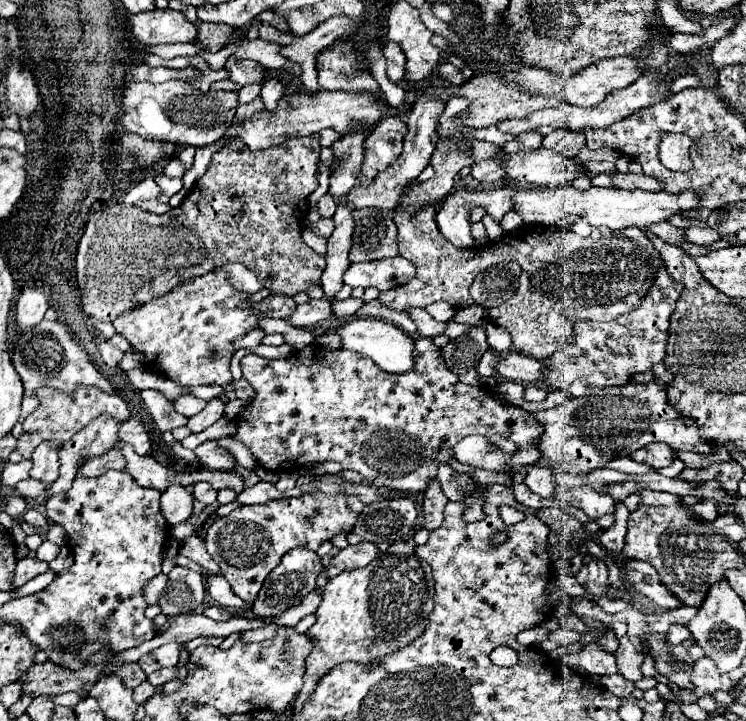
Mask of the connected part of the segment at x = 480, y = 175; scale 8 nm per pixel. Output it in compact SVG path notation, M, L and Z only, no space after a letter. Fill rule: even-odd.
M490 158L490 160L482 160L482 162L476 162L472 166L472 178L478 180L480 184L494 184L498 180L504 178L504 170L500 168L498 160L496 158Z

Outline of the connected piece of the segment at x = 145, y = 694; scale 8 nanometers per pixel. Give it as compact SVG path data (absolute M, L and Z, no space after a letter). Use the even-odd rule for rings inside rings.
M150 682L140 684L138 688L134 688L134 700L136 700L136 704L144 704L154 692L156 692L156 688Z

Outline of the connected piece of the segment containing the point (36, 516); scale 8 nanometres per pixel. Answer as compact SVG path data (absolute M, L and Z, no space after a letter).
M28 510L28 512L22 516L22 522L28 522L28 524L32 524L32 526L36 526L36 528L48 524L46 516L44 516L42 512L38 512L38 510Z

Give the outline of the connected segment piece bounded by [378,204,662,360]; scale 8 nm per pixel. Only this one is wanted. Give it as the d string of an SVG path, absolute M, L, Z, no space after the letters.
M398 204L394 210L398 254L416 266L416 274L406 284L380 292L378 300L394 310L426 308L438 300L458 308L470 306L472 280L484 272L484 268L514 260L522 266L520 286L508 302L490 308L488 314L494 324L510 332L518 352L536 360L546 360L552 352L570 342L576 320L614 320L620 314L638 308L662 264L662 258L646 232L636 226L628 226L620 232L600 228L588 238L580 238L558 226L524 224L498 242L460 250L442 236L434 218L436 206L422 208L414 216L408 216Z

